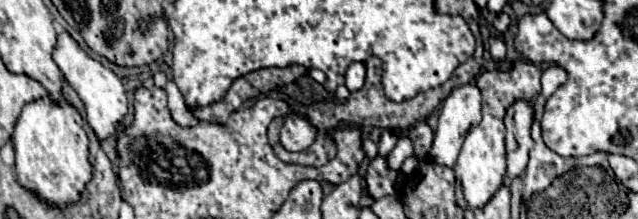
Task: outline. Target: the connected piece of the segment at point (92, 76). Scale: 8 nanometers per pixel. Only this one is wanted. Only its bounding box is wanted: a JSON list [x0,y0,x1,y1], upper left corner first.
[53,33,129,141]

